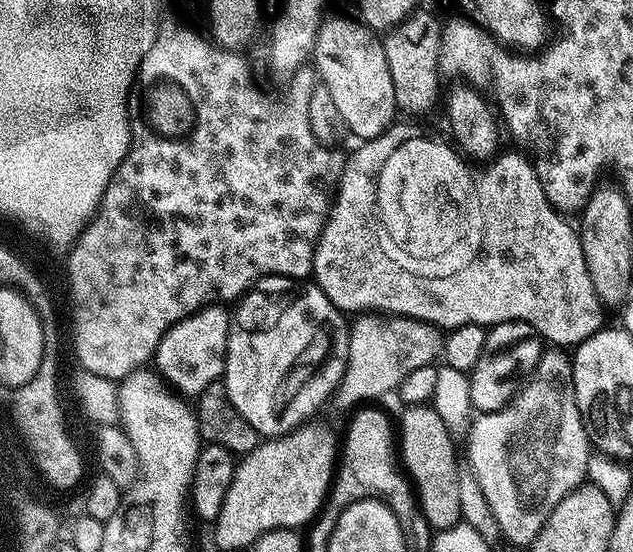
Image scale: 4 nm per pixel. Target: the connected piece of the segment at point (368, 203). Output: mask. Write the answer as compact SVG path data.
M409 137L398 149L393 149L385 157L381 170L377 173L377 197L373 194L373 173L369 170L369 148L365 143L358 144L358 149L351 152L345 158L345 170L341 173L341 181L337 184L337 191L333 199L333 208L329 211L329 220L325 223L325 230L317 241L317 249L313 252L312 276L315 283L331 299L331 303L342 311L376 311L384 314L392 314L399 317L413 318L419 321L429 322L430 325L440 327L448 331L460 325L483 325L492 327L499 322L523 321L527 322L532 329L548 344L555 347L570 348L580 345L591 335L602 328L603 307L595 295L594 285L591 283L590 273L586 267L586 257L583 255L581 236L578 230L566 222L562 214L554 208L543 191L535 175L532 160L522 152L513 151L513 165L521 169L521 189L513 193L513 221L505 225L509 229L509 237L505 233L493 233L497 237L497 245L501 249L485 249L485 225L481 225L481 213L477 213L477 186L475 177L469 174L466 158L448 140L432 141L429 137Z

